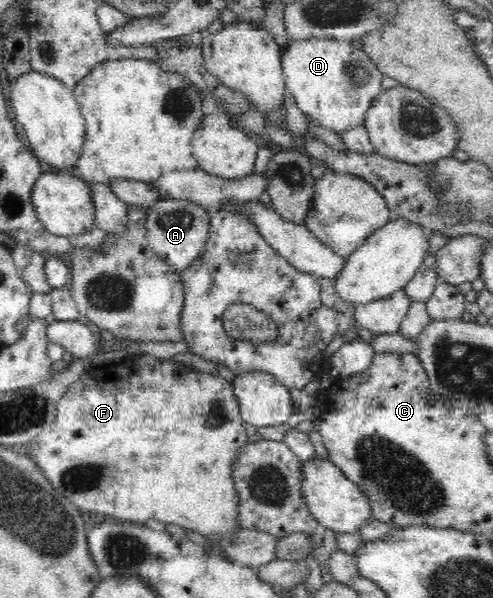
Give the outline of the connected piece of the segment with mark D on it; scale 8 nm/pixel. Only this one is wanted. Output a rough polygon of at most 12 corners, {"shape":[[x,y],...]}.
{"shape":[[291,40],[287,91],[310,125],[364,125],[385,75],[364,48]]}

